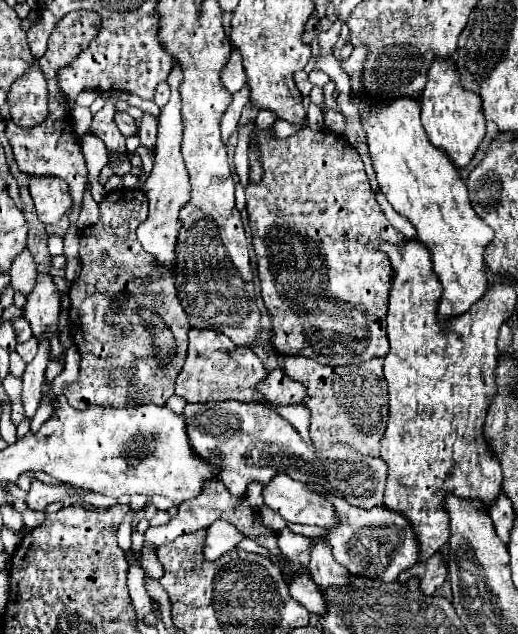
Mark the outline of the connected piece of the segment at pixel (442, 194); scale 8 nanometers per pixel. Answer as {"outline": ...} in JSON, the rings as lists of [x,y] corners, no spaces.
{"outline":[[[358,91],[354,93],[354,101],[358,103],[360,123],[366,131],[374,173],[382,193],[400,215],[412,221],[418,239],[432,255],[434,271],[444,287],[438,313],[442,319],[464,313],[488,287],[484,249],[494,239],[494,231],[474,213],[466,183],[452,165],[452,159],[442,149],[428,143],[428,135],[420,123],[420,97],[374,101]]]}

